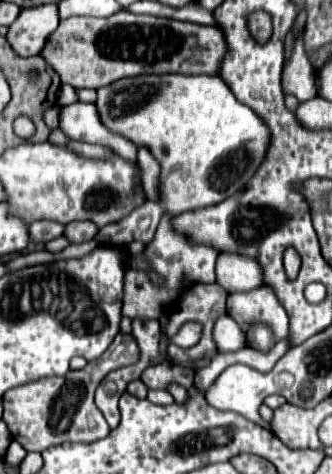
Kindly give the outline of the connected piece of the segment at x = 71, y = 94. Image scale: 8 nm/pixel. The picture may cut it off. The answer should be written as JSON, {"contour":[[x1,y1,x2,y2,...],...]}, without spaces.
{"contour":[[60,85,58,89,58,105,70,105,70,103,76,103,76,91,74,87,70,85]]}

